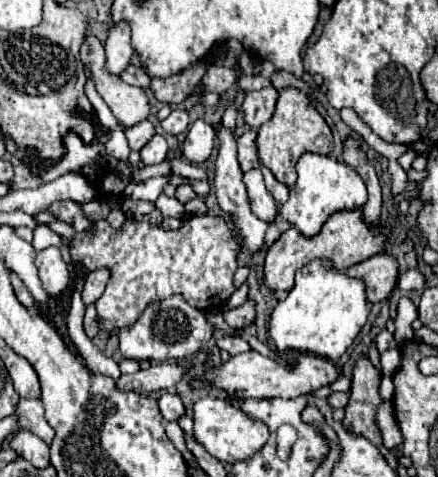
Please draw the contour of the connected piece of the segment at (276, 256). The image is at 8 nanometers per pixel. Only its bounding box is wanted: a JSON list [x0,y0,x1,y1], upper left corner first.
[263,209,385,291]

